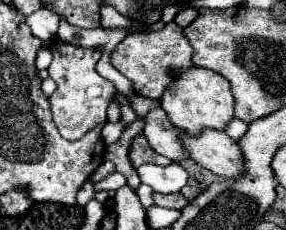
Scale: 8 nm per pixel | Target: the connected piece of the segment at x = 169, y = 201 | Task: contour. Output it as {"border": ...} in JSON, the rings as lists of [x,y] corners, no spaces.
{"border":[[[154,194],[154,204],[164,208],[182,208],[186,204],[186,198],[182,194]]]}

